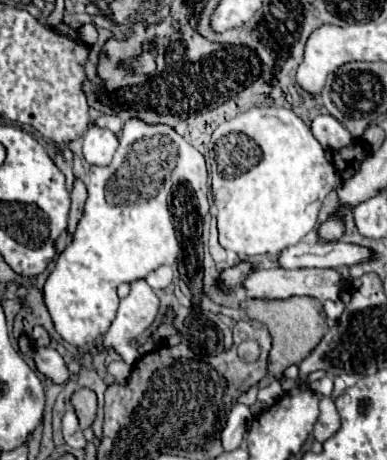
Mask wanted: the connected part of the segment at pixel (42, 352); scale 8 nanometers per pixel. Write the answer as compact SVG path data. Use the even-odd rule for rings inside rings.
M35 347L31 357L33 357L39 373L49 377L53 383L63 385L63 383L69 381L71 373L69 373L63 357L55 349L51 349L51 347Z

